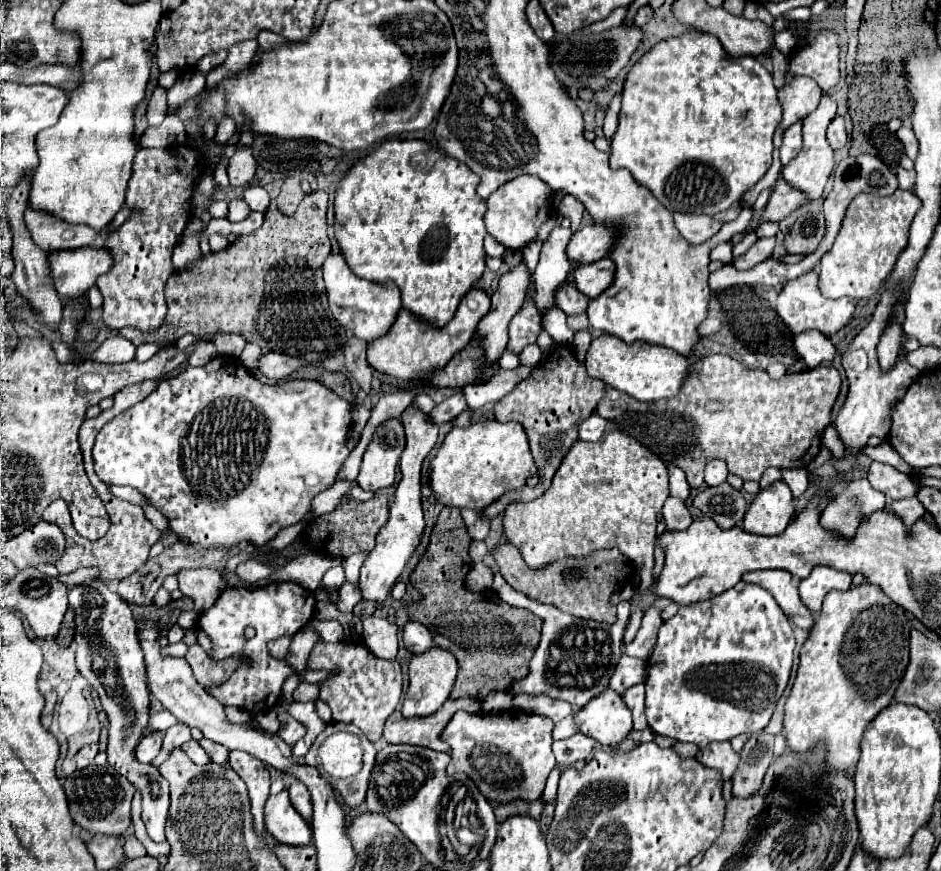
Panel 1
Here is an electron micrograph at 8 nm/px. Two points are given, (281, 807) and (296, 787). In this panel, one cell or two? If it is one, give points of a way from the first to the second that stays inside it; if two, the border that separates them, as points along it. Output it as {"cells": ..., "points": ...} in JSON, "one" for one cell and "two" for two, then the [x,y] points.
{"cells":"two","points":[[288,790],[289,800],[292,802],[292,805],[306,821],[310,822]]}

